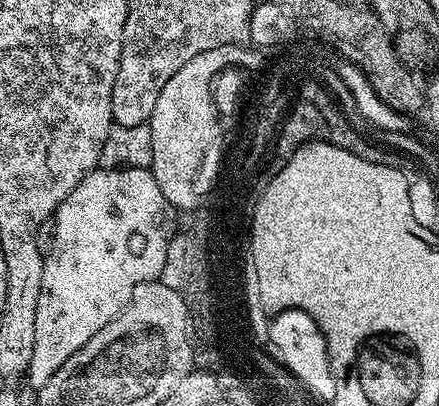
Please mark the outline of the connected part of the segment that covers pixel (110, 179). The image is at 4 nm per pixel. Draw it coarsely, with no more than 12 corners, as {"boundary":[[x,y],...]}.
{"boundary":[[95,168],[52,215],[41,388],[161,275],[168,205]]}

